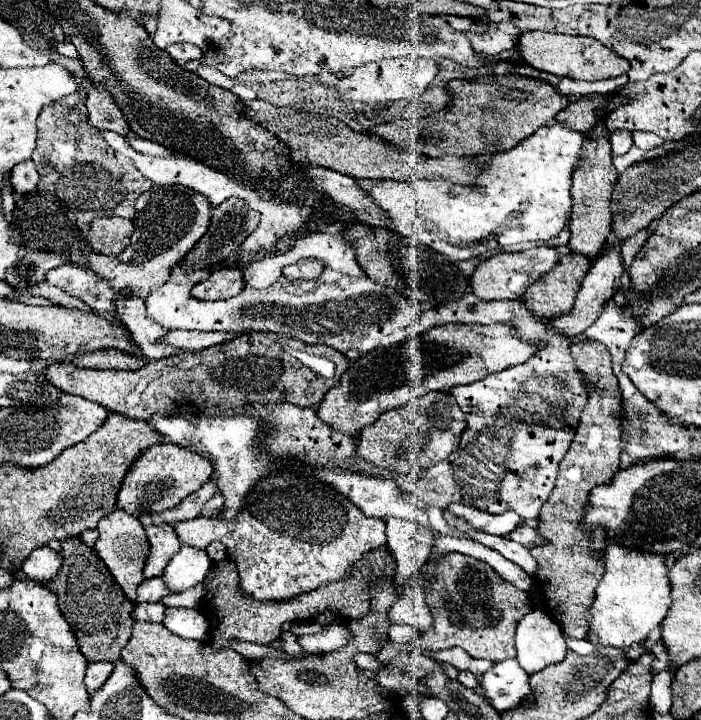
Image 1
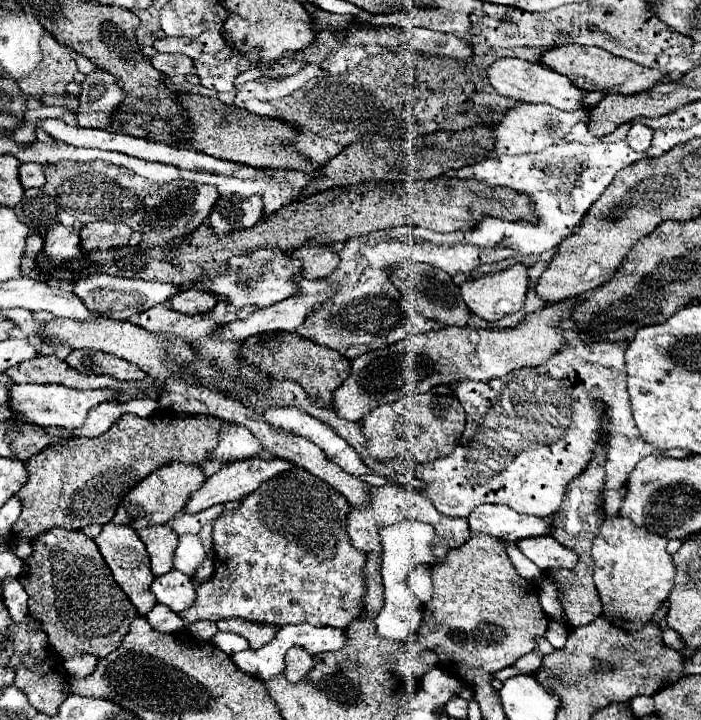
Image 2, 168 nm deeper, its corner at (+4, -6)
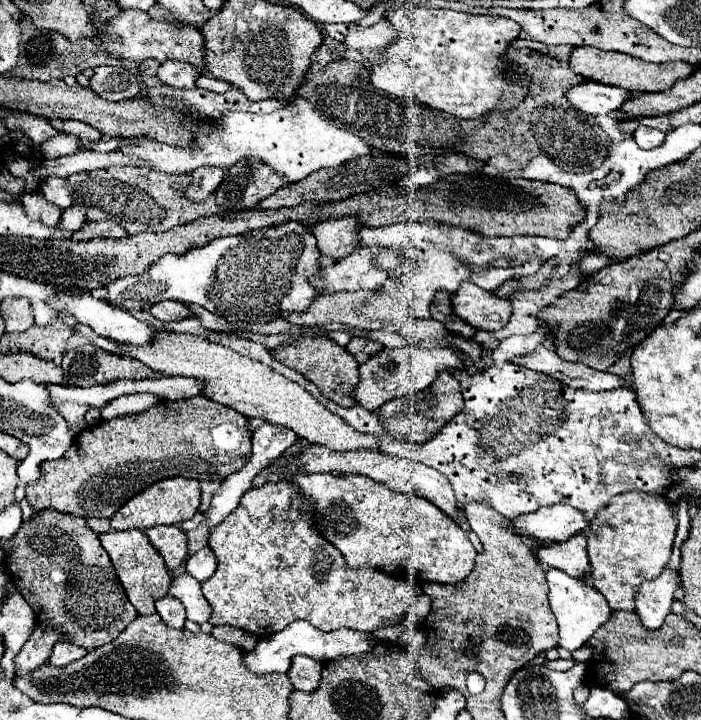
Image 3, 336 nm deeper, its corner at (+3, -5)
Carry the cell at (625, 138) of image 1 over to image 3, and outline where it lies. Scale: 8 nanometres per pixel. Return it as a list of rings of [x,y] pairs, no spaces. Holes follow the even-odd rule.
[[[639,125],[637,131],[633,133],[633,139],[637,141],[639,147],[653,149],[653,147],[659,147],[659,143],[663,143],[665,133],[657,131],[657,129],[651,129],[651,127],[645,127],[645,125]]]

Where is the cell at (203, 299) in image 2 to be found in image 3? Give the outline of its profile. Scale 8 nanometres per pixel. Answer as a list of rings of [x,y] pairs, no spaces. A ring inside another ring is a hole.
[[[163,301],[149,307],[149,313],[159,321],[181,321],[191,317],[191,311],[179,301]]]

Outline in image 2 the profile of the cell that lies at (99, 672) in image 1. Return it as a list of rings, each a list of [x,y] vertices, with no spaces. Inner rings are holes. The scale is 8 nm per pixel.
[[[86,654],[72,656],[72,658],[66,658],[66,660],[64,660],[66,672],[68,672],[72,678],[78,678],[78,680],[90,676],[90,672],[94,672],[96,664],[98,664],[98,658],[86,656]]]

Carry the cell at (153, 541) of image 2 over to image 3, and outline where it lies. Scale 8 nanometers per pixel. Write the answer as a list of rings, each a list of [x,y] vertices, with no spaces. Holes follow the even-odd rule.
[[[157,525],[145,531],[153,547],[163,555],[165,565],[173,571],[187,555],[187,537],[179,525]]]

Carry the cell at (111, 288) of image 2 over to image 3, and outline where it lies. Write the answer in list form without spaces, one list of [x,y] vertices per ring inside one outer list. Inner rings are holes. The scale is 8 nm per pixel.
[[[289,221],[255,229],[247,235],[213,239],[183,255],[167,253],[139,277],[123,277],[109,283],[109,303],[127,311],[149,311],[153,303],[171,299],[197,303],[227,323],[269,323],[293,311],[307,311],[317,297],[309,277],[319,275],[319,249],[311,229]]]

